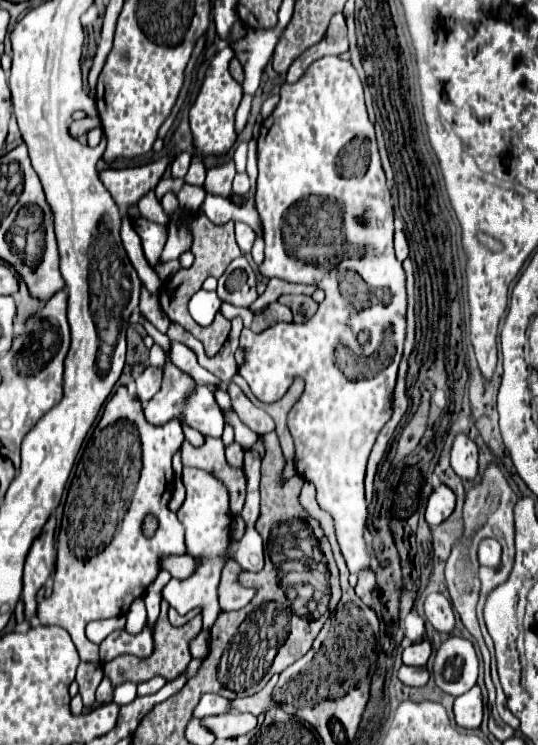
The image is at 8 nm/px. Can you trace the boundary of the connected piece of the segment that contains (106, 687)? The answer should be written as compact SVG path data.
M101 680L99 688L97 688L97 702L99 704L107 704L113 700L113 686L109 680Z

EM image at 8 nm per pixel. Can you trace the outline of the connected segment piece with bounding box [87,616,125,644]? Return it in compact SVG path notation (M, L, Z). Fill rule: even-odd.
M119 616L119 618L113 618L113 620L101 620L101 622L91 622L87 626L87 638L95 644L101 644L111 630L117 630L117 628L123 628L125 626L125 616Z

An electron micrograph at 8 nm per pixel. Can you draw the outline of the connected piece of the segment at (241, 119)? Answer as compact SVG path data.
M245 94L239 108L237 108L237 112L235 112L235 132L237 134L243 132L243 128L247 124L247 118L249 118L249 110L251 110L251 96Z

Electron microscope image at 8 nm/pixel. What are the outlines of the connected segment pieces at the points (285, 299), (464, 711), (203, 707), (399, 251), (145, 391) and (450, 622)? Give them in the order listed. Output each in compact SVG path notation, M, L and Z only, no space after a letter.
M291 294L281 296L279 302L291 308L293 322L307 322L315 314L315 310L319 306L311 296L291 296Z
M479 686L455 698L455 722L461 728L479 728L483 720L483 700Z
M203 694L199 704L193 710L195 718L205 718L205 716L215 716L215 714L225 714L229 710L229 700L225 700L219 694Z
M397 218L395 222L395 256L403 262L409 254L409 246L407 246L407 238L405 238L405 232L403 232L403 222Z
M147 366L141 376L137 376L137 396L147 402L157 392L157 382L161 382L161 368Z
M429 594L425 600L425 618L439 632L451 632L455 626L455 614L451 602L443 594Z

